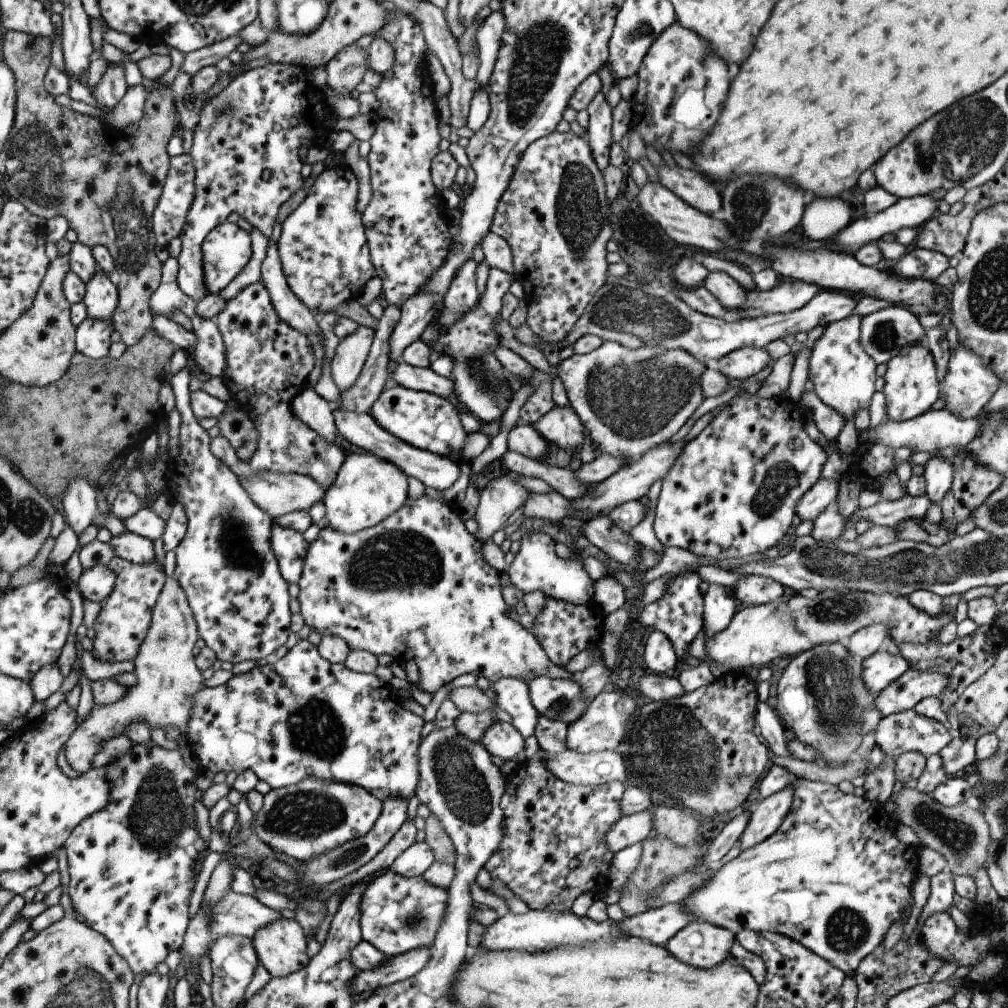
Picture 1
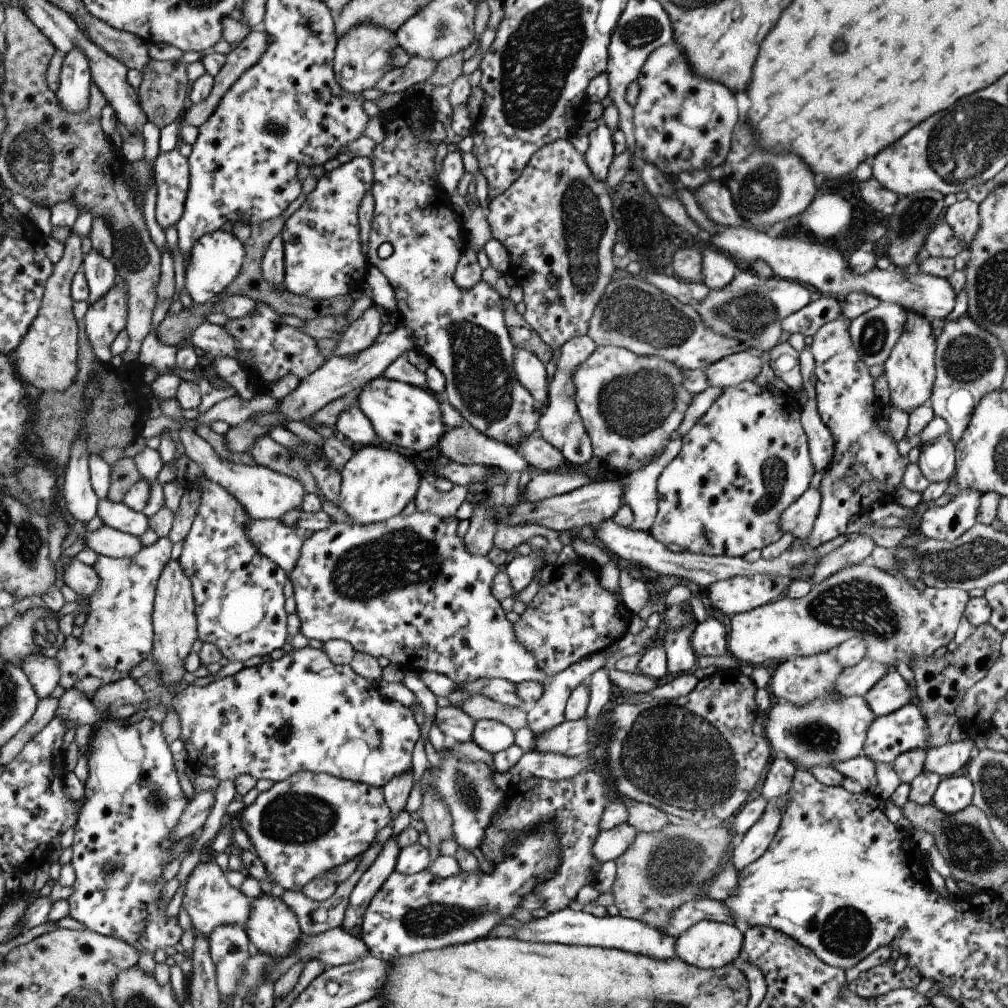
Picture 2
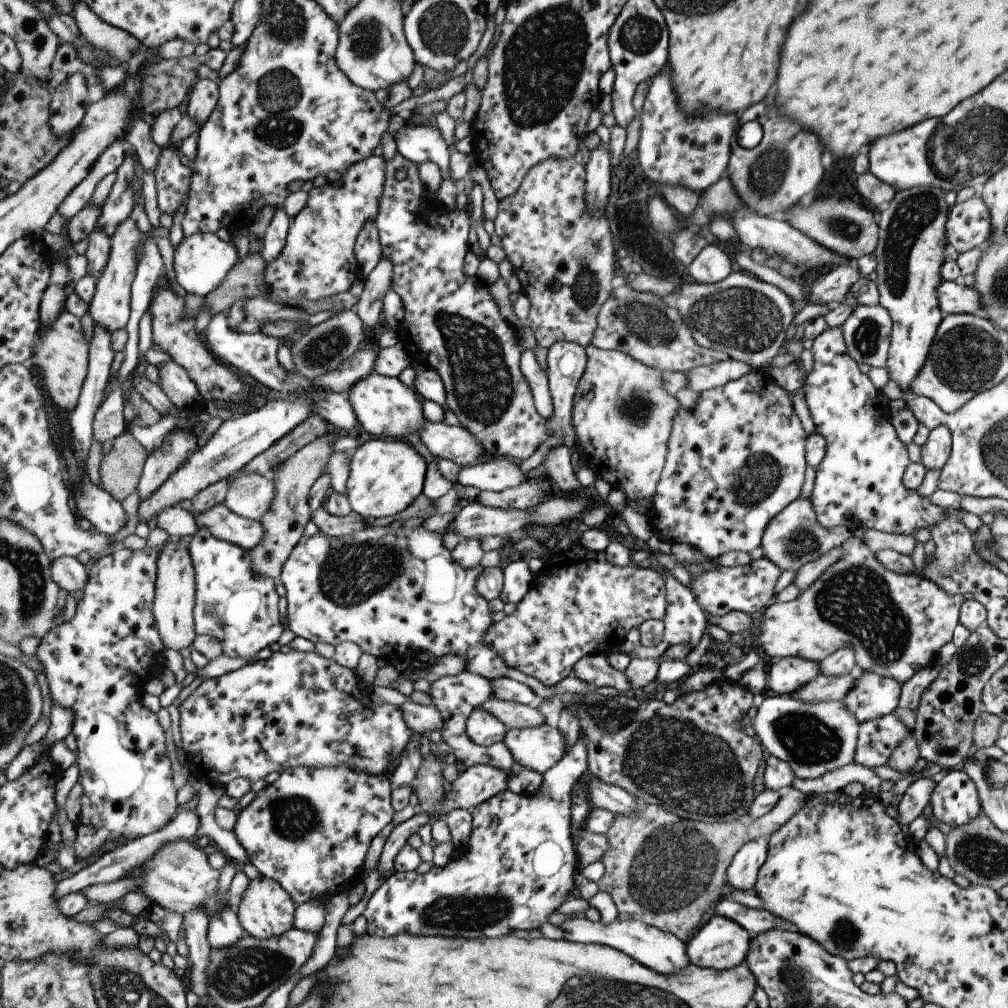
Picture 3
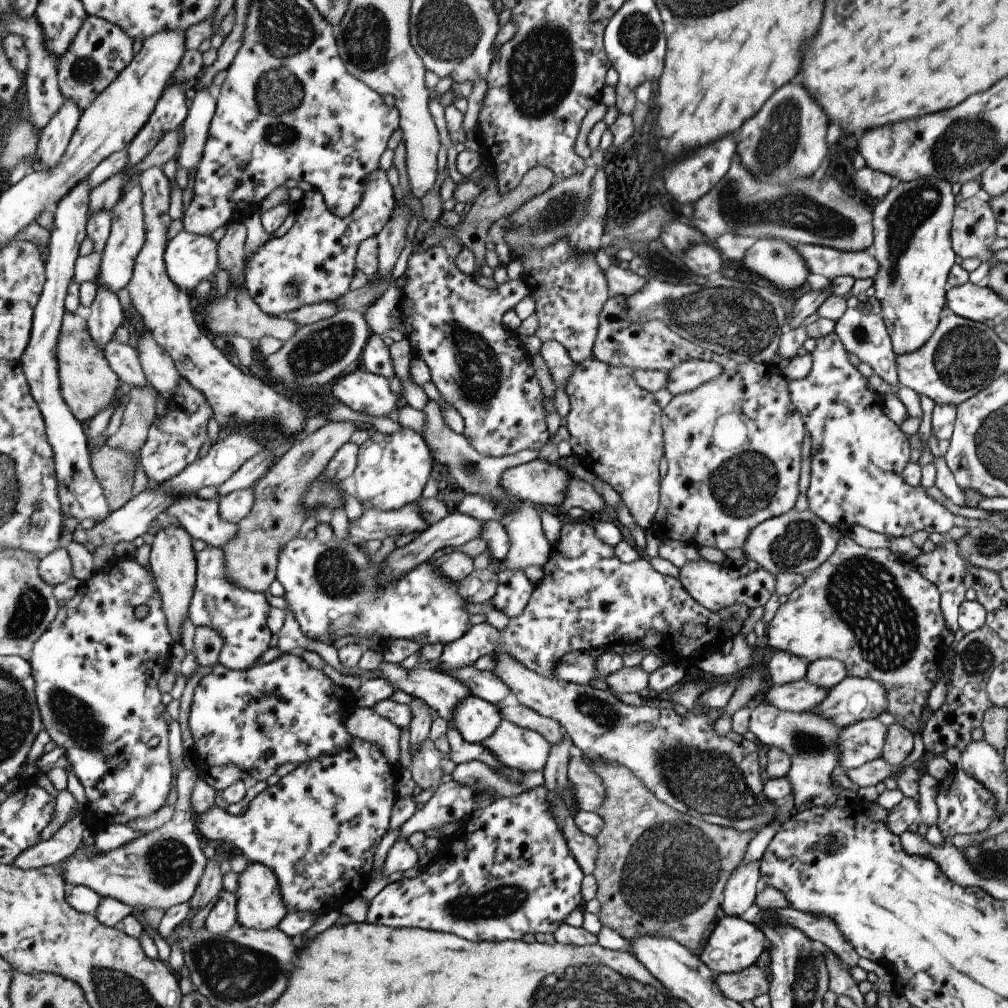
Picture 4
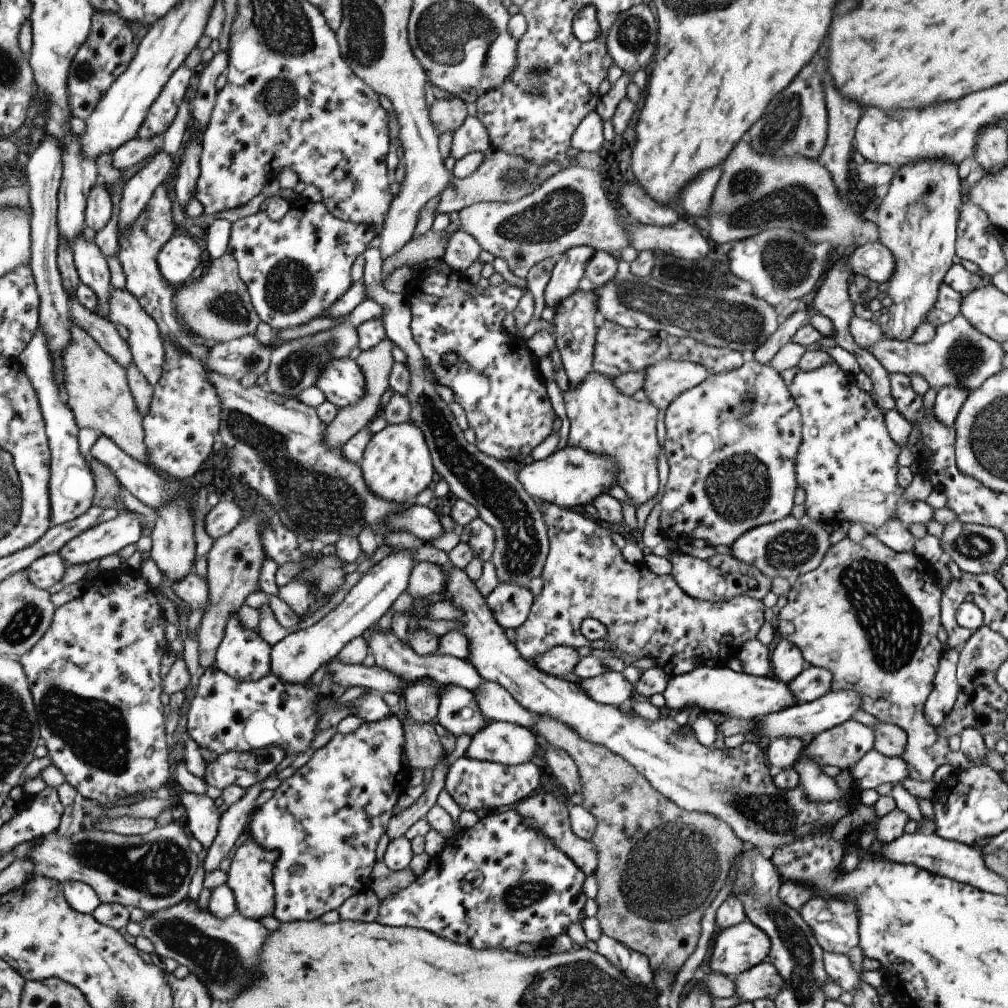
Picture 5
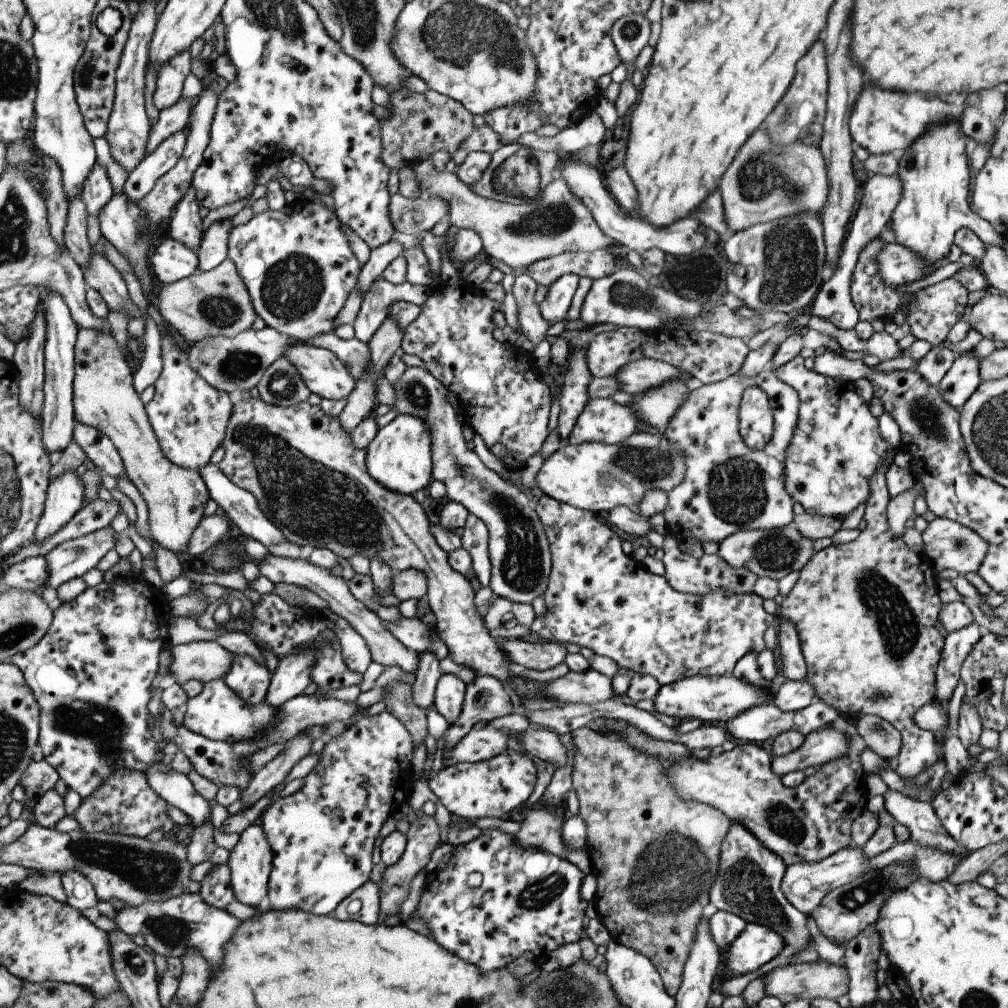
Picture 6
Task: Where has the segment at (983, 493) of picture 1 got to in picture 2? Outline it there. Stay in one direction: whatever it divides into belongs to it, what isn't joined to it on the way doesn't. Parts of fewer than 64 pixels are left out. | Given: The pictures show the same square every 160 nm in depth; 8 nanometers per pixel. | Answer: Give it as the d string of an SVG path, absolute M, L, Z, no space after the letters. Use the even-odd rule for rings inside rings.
M975 490L959 491L945 505L929 507L920 515L920 533L927 539L955 540L976 523L980 496Z

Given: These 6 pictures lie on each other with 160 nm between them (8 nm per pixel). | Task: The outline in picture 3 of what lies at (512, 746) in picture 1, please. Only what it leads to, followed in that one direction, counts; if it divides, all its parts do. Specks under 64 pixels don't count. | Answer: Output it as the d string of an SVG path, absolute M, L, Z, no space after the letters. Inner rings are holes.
M473 707L466 715L464 731L470 741L479 746L489 746L495 742L502 742L506 728L500 720L486 710Z

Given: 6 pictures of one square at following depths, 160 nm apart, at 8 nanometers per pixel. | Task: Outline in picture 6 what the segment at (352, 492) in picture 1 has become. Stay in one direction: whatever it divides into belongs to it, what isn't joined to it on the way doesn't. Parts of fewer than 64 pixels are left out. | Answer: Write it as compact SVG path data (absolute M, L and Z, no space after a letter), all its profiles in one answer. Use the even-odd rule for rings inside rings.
M397 413L388 424L376 430L373 440L365 448L364 461L368 475L388 491L404 495L424 491L431 481L430 444L428 426L421 419Z

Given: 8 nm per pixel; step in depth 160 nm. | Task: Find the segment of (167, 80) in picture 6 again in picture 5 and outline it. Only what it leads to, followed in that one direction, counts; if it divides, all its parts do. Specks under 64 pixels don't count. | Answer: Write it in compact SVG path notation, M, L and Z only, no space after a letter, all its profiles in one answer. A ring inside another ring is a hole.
M186 64L174 72L144 118L143 126L138 132L139 137L148 139L158 134L165 134L178 116L180 104L187 94L189 82L193 77L195 77L194 71Z

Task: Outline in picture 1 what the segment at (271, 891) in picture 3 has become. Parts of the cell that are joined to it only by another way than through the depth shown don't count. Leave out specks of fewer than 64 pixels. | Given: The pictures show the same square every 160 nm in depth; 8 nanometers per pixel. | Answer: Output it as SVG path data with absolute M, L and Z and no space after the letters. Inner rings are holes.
M279 917L250 940L259 962L271 977L291 975L308 963L307 938L295 919Z

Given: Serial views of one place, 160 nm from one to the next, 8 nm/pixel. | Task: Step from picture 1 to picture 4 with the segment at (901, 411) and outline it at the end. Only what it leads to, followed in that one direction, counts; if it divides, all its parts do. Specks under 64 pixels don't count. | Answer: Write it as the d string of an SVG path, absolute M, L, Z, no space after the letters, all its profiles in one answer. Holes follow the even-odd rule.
M919 177L912 181L896 181L892 189L887 192L882 199L874 206L872 214L872 243L873 258L878 262L878 271L872 279L873 281L873 297L875 298L875 310L878 311L881 320L883 320L890 343L895 356L902 355L911 351L916 351L931 336L935 330L936 324L942 315L943 306L945 304L945 287L946 278L949 269L955 264L955 254L952 251L950 228L952 223L952 214L955 208L953 195L951 195L951 183L948 180L935 177Z

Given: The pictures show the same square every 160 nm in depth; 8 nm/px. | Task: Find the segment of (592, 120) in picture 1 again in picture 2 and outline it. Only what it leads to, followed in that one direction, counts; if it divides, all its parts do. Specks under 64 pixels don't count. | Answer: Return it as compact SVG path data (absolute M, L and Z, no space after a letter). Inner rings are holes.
M601 120L597 121L597 124L587 135L588 147L584 153L584 159L589 167L589 172L598 181L603 182L614 155L612 151L612 132Z

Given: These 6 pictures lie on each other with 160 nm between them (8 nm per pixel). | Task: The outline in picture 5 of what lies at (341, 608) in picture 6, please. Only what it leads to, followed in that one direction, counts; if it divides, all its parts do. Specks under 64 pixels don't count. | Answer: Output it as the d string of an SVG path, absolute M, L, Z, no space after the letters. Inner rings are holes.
M374 626L368 629L369 637L365 641L368 646L368 652L374 658L374 665L388 670L392 675L399 677L403 683L412 683L417 679L425 677L434 680L441 687L457 685L472 692L483 681L477 674L474 666L465 659L458 659L440 653L433 653L432 655L415 654L407 643L404 643L396 634L393 634L393 631L390 629L377 631L373 629Z

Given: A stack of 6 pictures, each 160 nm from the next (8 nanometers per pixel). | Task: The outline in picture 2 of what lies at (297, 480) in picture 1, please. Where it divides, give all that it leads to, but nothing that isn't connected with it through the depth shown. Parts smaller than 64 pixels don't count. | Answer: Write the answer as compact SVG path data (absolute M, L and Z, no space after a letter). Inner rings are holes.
M183 425L179 430L185 453L203 468L203 474L213 482L223 485L239 501L245 512L253 519L277 519L299 507L305 494L302 484L295 478L285 476L262 465L248 466L225 460L191 425Z

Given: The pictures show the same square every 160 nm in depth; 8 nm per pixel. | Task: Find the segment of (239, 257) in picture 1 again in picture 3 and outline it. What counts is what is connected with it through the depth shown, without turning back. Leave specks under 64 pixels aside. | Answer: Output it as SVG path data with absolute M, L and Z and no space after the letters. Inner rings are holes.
M198 233L184 236L180 241L174 251L173 266L178 284L187 293L207 296L234 270L235 262L237 262L237 254L233 242L223 240L214 233Z

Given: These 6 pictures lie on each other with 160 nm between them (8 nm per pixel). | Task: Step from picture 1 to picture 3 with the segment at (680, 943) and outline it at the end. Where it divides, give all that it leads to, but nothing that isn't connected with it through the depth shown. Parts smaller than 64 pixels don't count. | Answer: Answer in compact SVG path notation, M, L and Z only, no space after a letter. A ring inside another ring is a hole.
M711 914L685 943L690 965L707 967L716 971L733 968L743 962L749 948L750 938L747 930L733 920Z

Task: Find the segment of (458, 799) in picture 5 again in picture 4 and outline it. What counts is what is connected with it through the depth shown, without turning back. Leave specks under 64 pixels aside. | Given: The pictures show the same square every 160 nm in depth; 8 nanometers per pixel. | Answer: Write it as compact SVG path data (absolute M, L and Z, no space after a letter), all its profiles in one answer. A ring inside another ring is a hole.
M476 760L456 764L451 773L452 780L461 787L472 788L490 801L496 797L517 796L541 786L544 781L541 771L525 771L520 776L520 781L506 779L496 770Z

